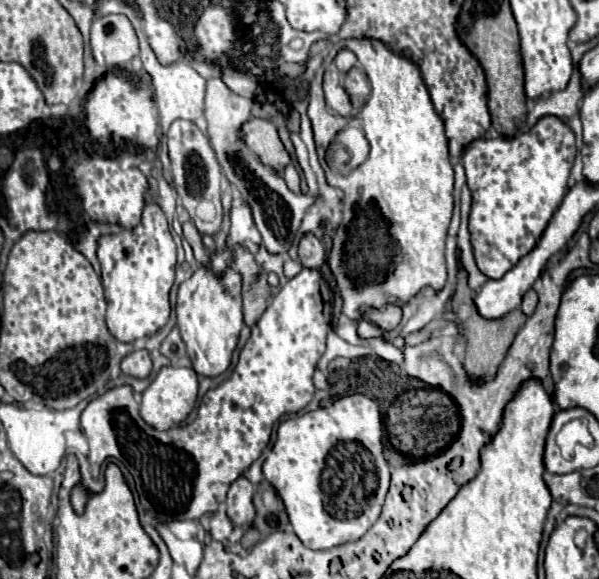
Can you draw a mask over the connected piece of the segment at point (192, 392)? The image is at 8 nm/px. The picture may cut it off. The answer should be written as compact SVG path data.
M165 366L159 370L159 374L151 382L151 386L143 392L141 418L149 426L153 426L155 430L169 430L189 416L189 412L195 406L195 400L197 400L197 374L195 374L195 370Z

